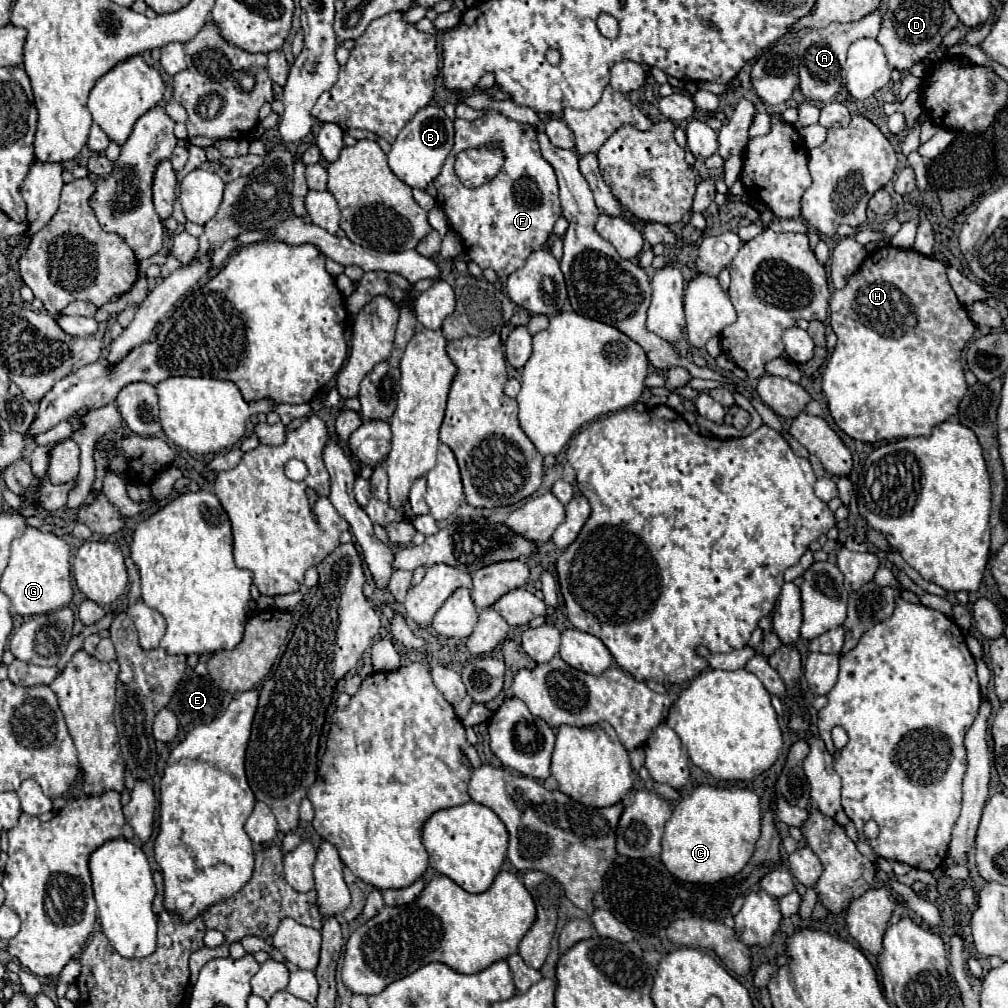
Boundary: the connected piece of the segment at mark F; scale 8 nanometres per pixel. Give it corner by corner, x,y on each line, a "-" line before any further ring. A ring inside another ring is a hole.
495,110
471,122
455,118
455,144
433,186
437,188
437,202
447,214
451,228
465,242
463,246
471,260
483,270
493,268
501,278
519,270
531,252
545,248
553,224
561,216
557,178
539,152
535,128
509,120
-
489,144
503,152
505,162
489,186
467,188
455,174
455,158
463,150

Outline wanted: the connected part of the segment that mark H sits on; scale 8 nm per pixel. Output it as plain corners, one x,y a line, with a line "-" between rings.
891,244
883,248
875,248
871,254
865,256
859,270
847,280
847,286
843,290
835,290
829,300
831,310
831,328
837,334
837,344
833,348
833,354
823,370
823,394
829,404
829,412
847,436
859,442
879,442
879,440
895,440
895,438
909,438
909,436
929,436
931,430
949,420
957,414
957,406
961,398
967,392
967,384
963,378
963,364
961,364
961,352
967,346
967,342
975,334
975,322
969,318
967,308
957,300
949,280
947,280
947,266
935,258
929,258
925,254
919,254
913,248
895,248

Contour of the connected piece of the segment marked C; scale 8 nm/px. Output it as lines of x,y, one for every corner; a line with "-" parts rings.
697,786
689,796
681,798
665,824
661,862
683,882
713,884
733,874
749,862
761,832
761,806
751,790
727,790
713,786

